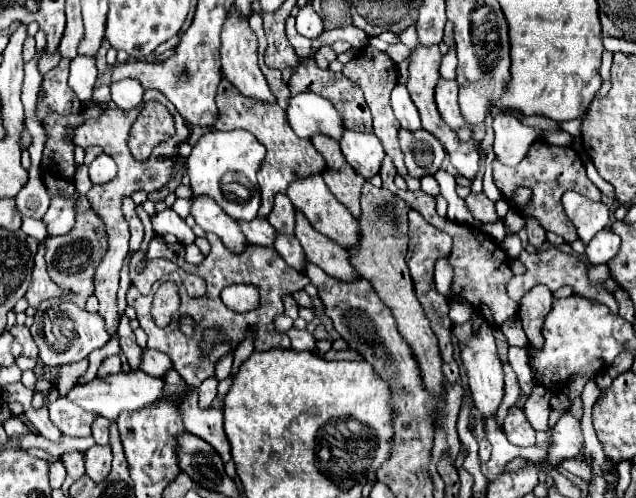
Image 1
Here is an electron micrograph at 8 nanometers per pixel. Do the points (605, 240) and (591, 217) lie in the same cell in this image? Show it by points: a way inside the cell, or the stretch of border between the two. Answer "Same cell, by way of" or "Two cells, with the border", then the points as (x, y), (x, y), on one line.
Two cells, with the border (586, 247), (588, 246), (588, 243), (591, 242), (591, 240), (601, 230), (607, 229), (611, 226)

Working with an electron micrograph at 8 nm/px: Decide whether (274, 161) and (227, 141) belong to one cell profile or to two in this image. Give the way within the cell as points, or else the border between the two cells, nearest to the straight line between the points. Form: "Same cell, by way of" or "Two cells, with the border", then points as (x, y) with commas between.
Two cells, with the border (214, 127), (222, 131), (248, 130), (265, 146), (266, 156), (257, 170), (257, 180), (261, 193), (261, 207), (259, 208), (258, 215)

